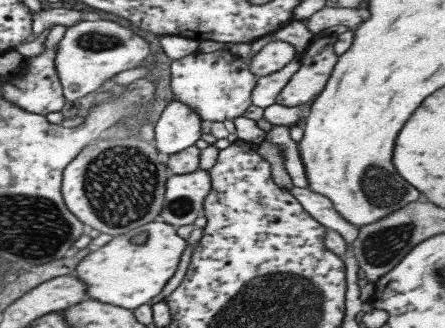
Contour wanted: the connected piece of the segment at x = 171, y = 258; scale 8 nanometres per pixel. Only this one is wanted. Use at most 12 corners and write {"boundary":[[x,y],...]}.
{"boundary":[[158,219],[111,238],[75,276],[132,311],[175,274],[188,244]]}

